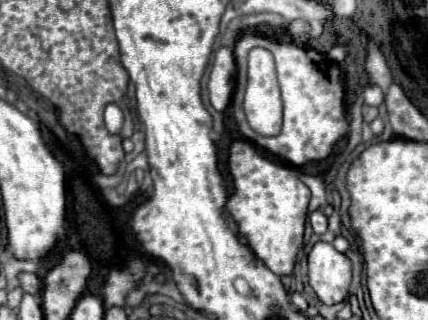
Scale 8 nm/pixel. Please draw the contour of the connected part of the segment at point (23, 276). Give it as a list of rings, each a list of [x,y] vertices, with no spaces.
[[[19,272],[19,284],[21,284],[23,292],[29,292],[29,294],[37,294],[37,292],[41,292],[41,282],[39,282],[37,274]]]

